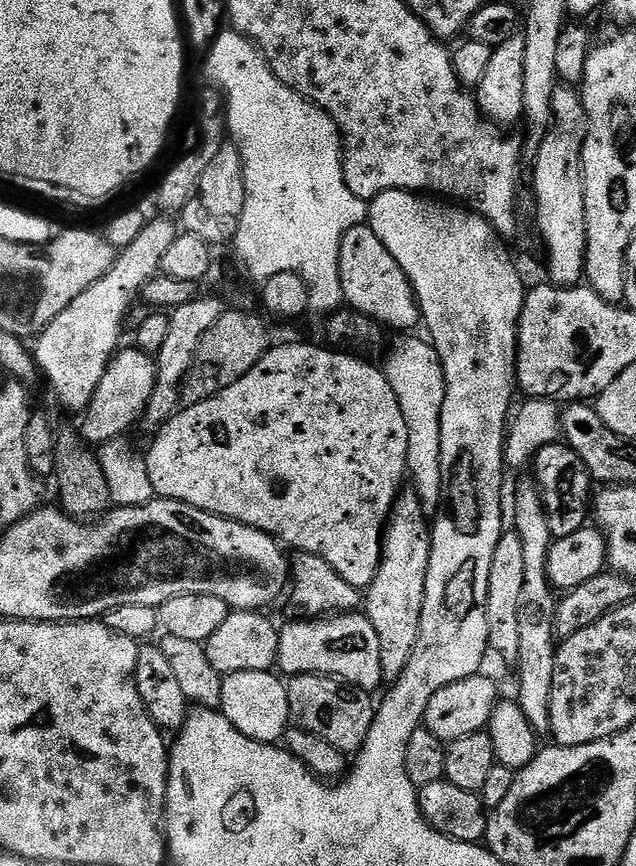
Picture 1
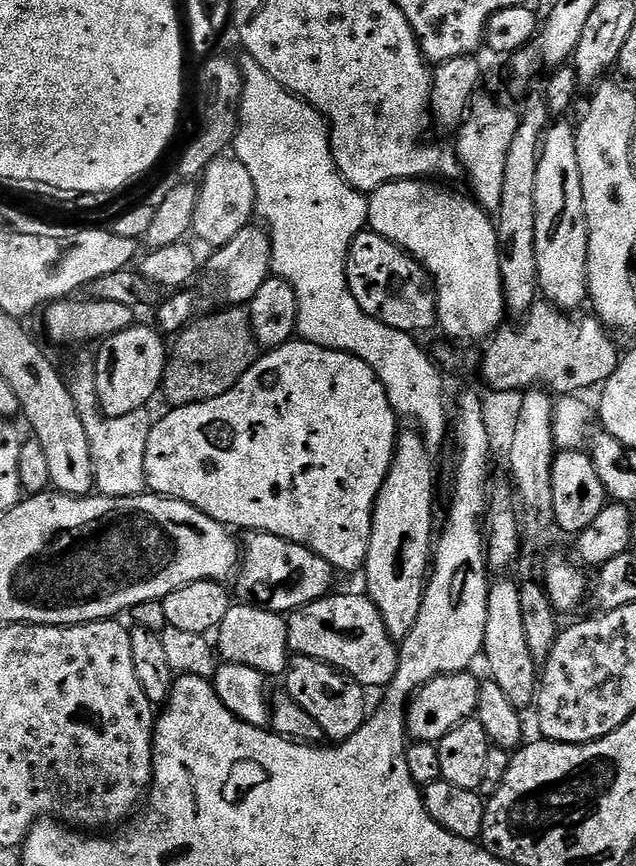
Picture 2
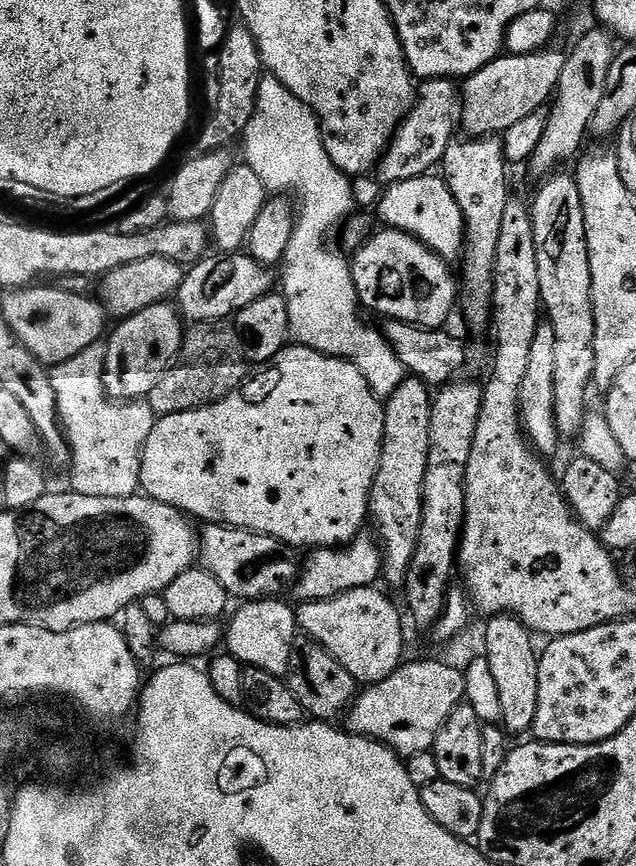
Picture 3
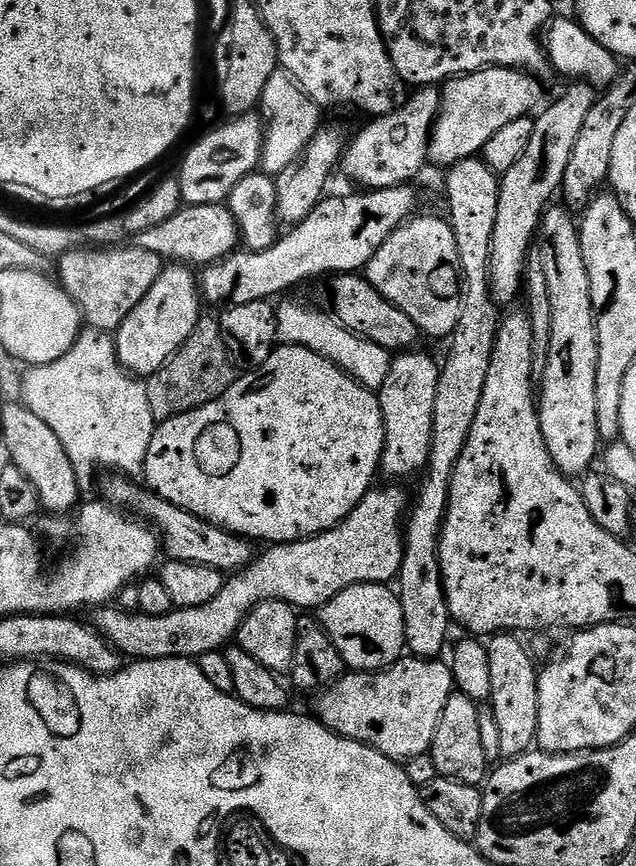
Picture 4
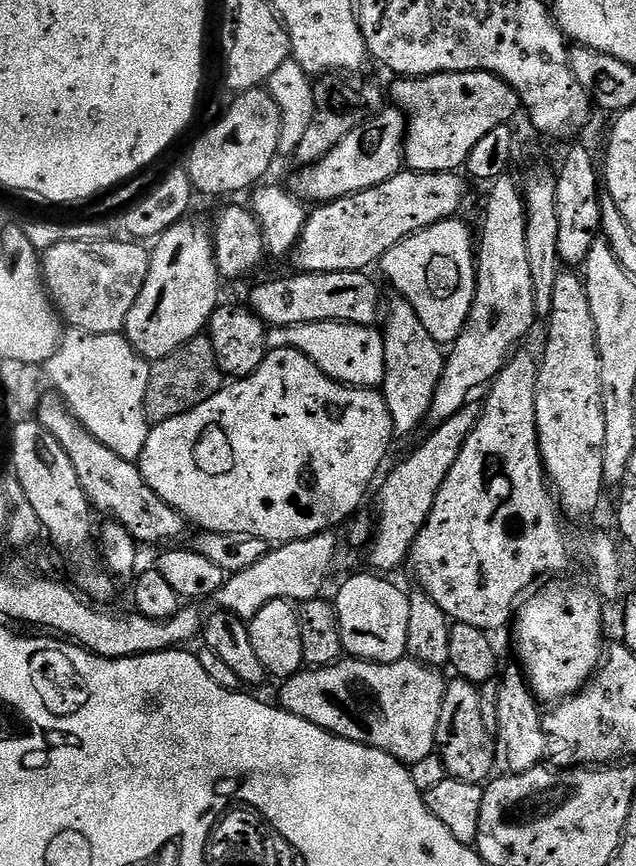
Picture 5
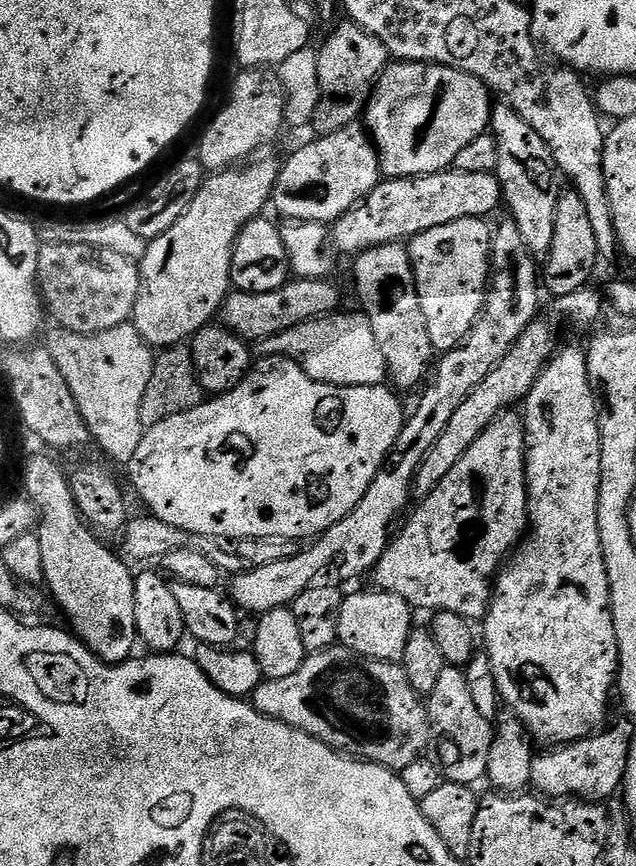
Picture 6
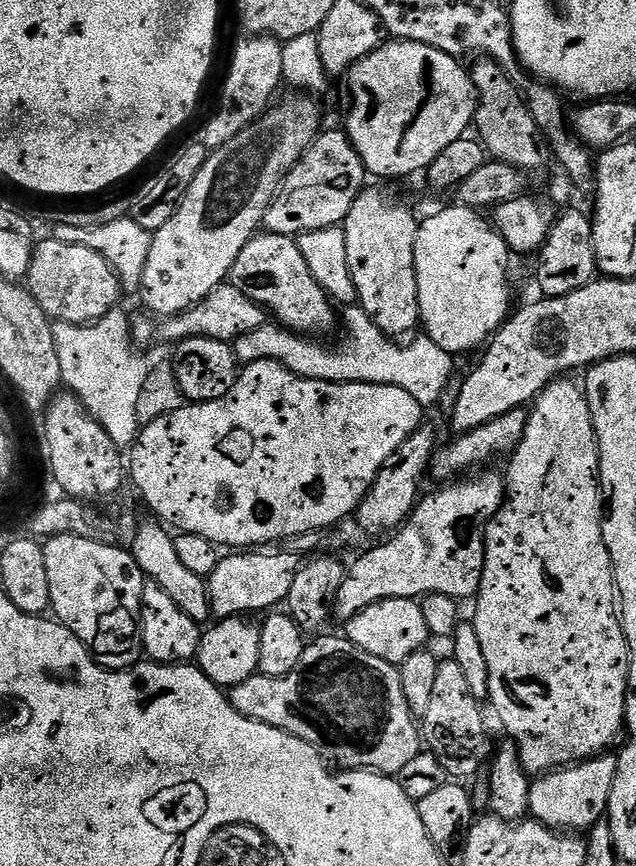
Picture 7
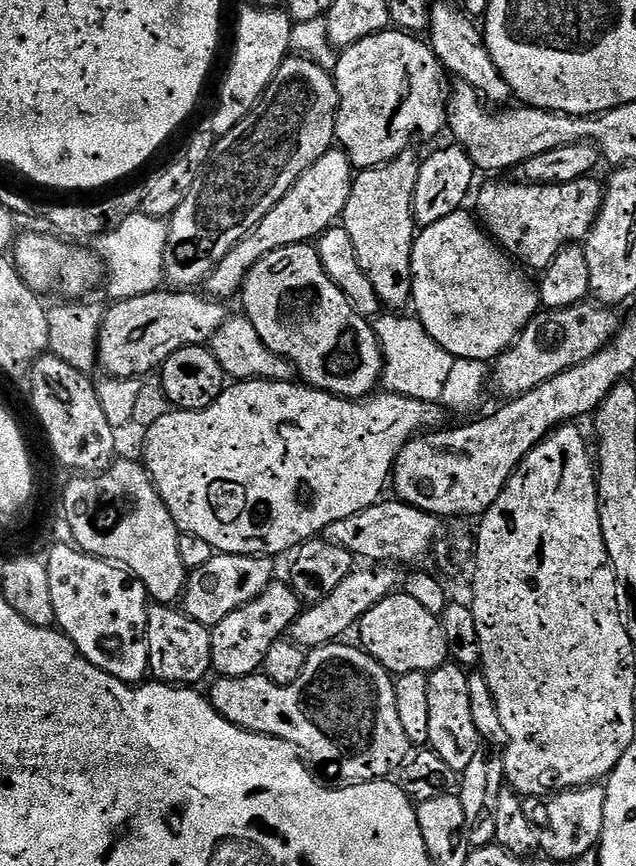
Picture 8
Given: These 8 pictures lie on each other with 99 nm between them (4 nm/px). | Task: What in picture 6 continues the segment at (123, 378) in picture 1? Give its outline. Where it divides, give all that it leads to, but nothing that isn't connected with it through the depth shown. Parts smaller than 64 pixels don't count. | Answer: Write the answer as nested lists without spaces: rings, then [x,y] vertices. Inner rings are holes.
[[[252,158],[243,166],[233,166],[217,171],[205,179],[204,185],[194,194],[194,202],[186,206],[186,214],[158,238],[147,241],[144,254],[140,257],[140,289],[132,311],[131,324],[142,334],[153,349],[163,350],[174,344],[191,341],[200,328],[213,323],[212,316],[221,311],[224,298],[232,282],[232,250],[240,229],[246,222],[255,220],[269,207],[272,191],[278,182],[281,161]]]

